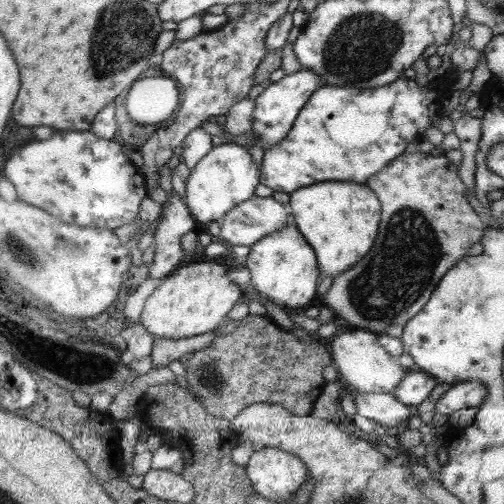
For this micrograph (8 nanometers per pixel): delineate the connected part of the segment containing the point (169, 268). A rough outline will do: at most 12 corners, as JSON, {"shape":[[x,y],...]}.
{"shape":[[174,190],[149,240],[148,280],[172,274],[186,252],[195,218]]}

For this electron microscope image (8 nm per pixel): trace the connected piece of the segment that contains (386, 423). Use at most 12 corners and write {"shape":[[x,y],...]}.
{"shape":[[349,389],[358,416],[403,429],[416,414],[392,393]]}

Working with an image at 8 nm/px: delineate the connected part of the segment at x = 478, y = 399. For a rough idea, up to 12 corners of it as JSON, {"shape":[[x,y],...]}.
{"shape":[[480,381],[453,384],[433,411],[449,416],[460,408],[479,407],[486,396]]}

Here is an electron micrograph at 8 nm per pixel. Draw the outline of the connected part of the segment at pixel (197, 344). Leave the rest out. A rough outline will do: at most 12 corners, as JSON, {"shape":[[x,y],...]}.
{"shape":[[215,330],[169,340],[157,338],[152,370],[208,347]]}

